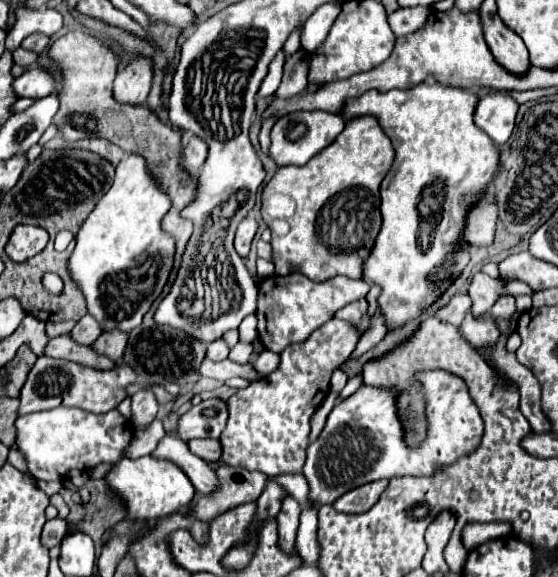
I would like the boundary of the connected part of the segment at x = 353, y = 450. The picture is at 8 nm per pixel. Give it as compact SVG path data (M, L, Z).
M442 369L418 371L418 373L414 373L414 379L424 387L424 401L426 401L424 413L426 413L426 421L428 421L426 439L416 443L416 447L408 447L408 443L406 443L404 425L402 425L402 419L398 417L398 407L396 407L402 391L396 387L362 385L354 395L340 401L332 409L320 437L314 443L310 443L310 447L306 449L306 467L302 469L304 477L310 483L310 499L316 505L332 505L334 499L338 499L346 491L360 487L364 483L370 483L370 481L378 481L378 479L392 479L398 475L430 477L436 471L440 471L442 467L454 465L460 457L466 457L480 447L482 435L484 435L484 421L478 413L476 403L472 401L470 393L468 393L466 383L458 375L454 377L454 375L450 375L450 371L442 371Z

